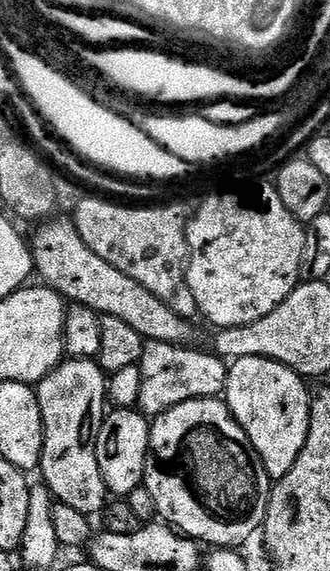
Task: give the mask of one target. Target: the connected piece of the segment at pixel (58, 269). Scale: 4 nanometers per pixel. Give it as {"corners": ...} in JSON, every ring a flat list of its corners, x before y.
{"corners":[[56,219,47,220,45,222,47,225,35,235,34,241,32,237,32,252,36,273,39,278,42,276,46,280,43,282,47,286,57,289,63,298,70,300,71,297,71,302,87,305,88,308,99,315,124,319,124,323,132,326,146,341,163,341,169,345,180,346,193,342,190,340,194,337,194,329,186,322,187,318,183,314,177,313,171,305,165,305,155,293,148,291,148,287,136,283,136,279,132,279,128,275,124,275,124,271,112,267,112,263,100,259,100,255,96,255,96,251,92,251,92,247,88,247,88,243,78,234,78,226,74,224,73,220,52,220]]}

